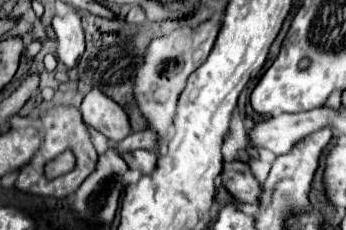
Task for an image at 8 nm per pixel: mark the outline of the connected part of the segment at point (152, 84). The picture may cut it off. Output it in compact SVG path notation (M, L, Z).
M204 21L196 27L182 27L182 29L176 29L168 35L162 35L162 37L156 37L150 41L144 61L134 73L134 99L136 99L136 105L140 107L140 113L146 119L148 127L158 135L160 145L152 151L138 149L138 151L124 155L130 169L140 169L142 173L154 171L162 147L170 141L170 127L172 127L172 121L176 115L178 95L186 87L188 75L194 69L198 69L198 65L202 65L206 61L206 57L210 55L210 49L214 45L218 29L220 29L220 25L212 25L210 21Z

